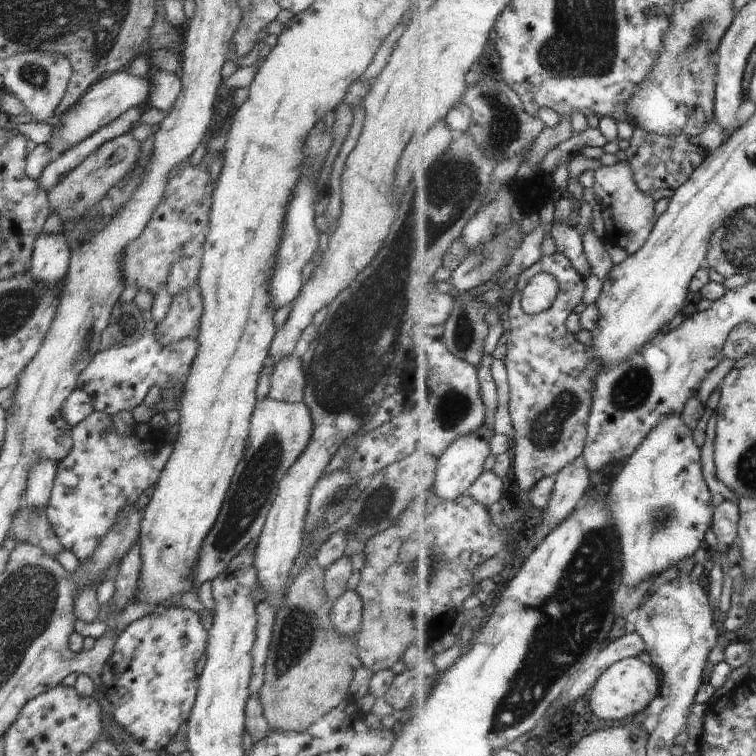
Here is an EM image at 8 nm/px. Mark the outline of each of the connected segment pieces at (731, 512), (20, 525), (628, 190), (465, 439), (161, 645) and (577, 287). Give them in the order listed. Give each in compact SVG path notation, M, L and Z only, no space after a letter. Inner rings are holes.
M724 500L714 512L713 531L721 544L730 545L739 542L741 509L732 500Z
M22 505L12 520L8 537L15 538L19 544L28 543L42 548L46 554L52 557L64 550L48 522L44 508L26 510L26 506Z
M623 160L614 166L603 166L595 172L596 196L600 202L605 222L605 240L624 249L630 256L641 249L652 235L656 226L654 214L658 200L644 192L634 176L630 160Z
M484 426L478 432L460 436L439 458L436 485L434 486L433 493L446 498L446 500L456 500L458 496L469 493L474 482L477 482L478 478L481 478L482 474L486 472L484 464L486 464L486 460L492 454L490 442L492 442L493 436L495 436L494 430L490 426Z
M172 607L170 610L156 610L154 614L132 622L117 637L112 656L106 660L101 670L101 687L115 722L121 728L126 728L130 738L141 744L145 751L165 749L190 717L199 680L196 666L206 651L208 636L194 611Z
M561 251L550 256L543 255L537 263L525 270L519 276L516 292L509 306L508 315L512 325L507 336L509 354L505 362L495 360L493 363L493 378L499 393L495 430L497 434L515 439L515 473L521 488L528 493L544 478L558 478L562 470L573 465L585 454L589 421L595 403L594 394L597 393L597 379L600 372L598 368L602 360L590 346L582 344L572 334L572 330L568 328L568 318L583 303L582 300L588 288L586 279L574 268L570 258ZM544 271L549 271L560 280L560 296L550 310L542 314L530 315L523 308L524 292L530 280Z

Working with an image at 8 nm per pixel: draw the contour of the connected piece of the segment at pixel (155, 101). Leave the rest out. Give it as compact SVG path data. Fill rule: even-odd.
M151 69L150 76L150 102L152 107L170 112L170 108L176 103L182 91L181 80L172 72L166 70Z

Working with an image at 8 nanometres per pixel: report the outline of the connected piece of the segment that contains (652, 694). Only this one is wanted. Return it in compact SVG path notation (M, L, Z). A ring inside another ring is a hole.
M629 657L602 674L592 692L592 708L600 718L620 723L644 712L661 693L662 676L658 669L654 665L646 664L642 658Z

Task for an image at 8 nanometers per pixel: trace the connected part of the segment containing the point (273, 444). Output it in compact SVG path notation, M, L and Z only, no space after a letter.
M269 397L256 402L250 418L244 458L238 462L238 467L230 480L226 500L216 518L216 524L204 538L202 552L198 552L198 562L194 564L196 587L199 588L204 582L212 581L222 574L230 560L251 542L257 544L270 508L276 500L282 476L285 476L286 470L294 466L298 456L304 452L312 432L314 422L305 403L286 404Z

